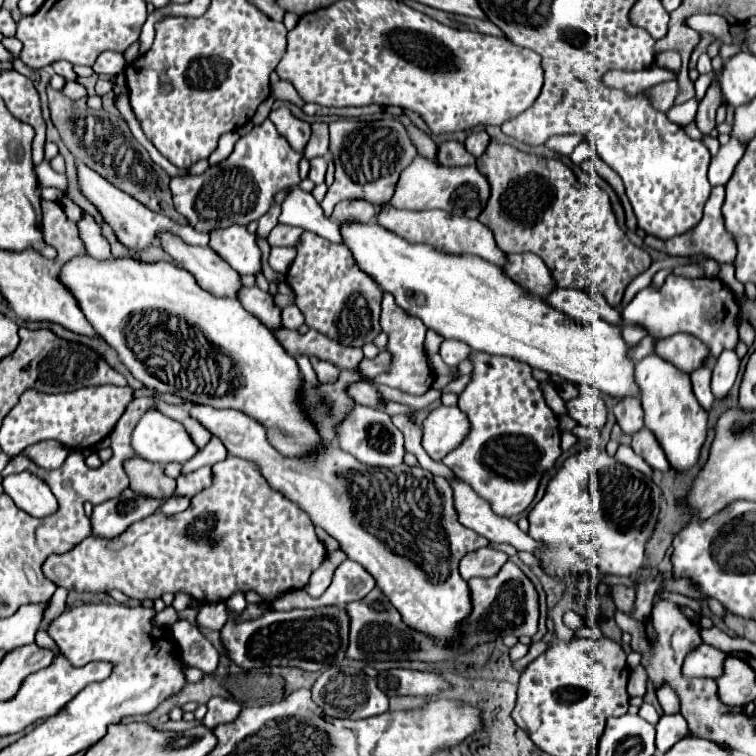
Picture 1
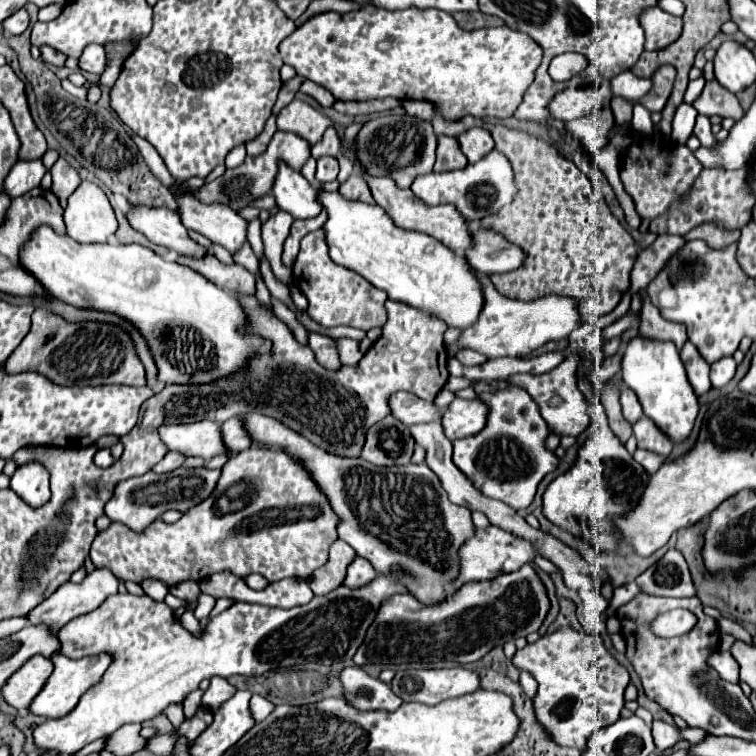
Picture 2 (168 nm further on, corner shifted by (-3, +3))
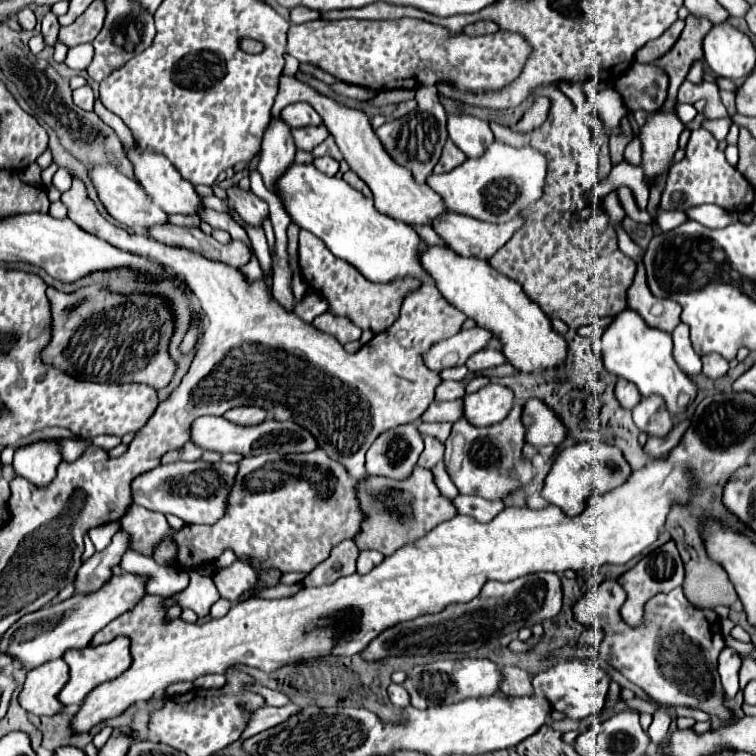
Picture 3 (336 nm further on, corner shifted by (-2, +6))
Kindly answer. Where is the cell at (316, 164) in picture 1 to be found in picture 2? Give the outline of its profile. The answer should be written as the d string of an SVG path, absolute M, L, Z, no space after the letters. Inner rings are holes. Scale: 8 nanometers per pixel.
M319 157L317 159L317 173L315 173L315 179L325 183L325 181L335 181L339 173L339 165L337 165L337 159L335 157Z

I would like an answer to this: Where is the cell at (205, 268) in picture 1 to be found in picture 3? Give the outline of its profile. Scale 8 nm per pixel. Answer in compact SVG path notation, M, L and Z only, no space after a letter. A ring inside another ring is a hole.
M112 164L88 166L88 176L92 180L92 186L98 192L100 202L108 210L108 214L114 216L120 224L128 226L130 230L146 232L146 226L162 224L168 220L168 216L162 212L162 208L154 206L154 202L150 202L150 198L146 198L146 194L142 194L142 188L138 186L138 182L134 182L132 178L126 178L122 172L118 172L116 166L112 166Z

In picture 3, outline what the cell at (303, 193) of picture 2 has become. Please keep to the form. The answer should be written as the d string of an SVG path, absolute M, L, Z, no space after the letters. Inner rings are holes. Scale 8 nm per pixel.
M272 118L264 130L258 160L258 172L262 174L266 188L274 190L274 182L280 174L284 174L284 168L290 166L294 154L296 144L292 138L292 128L282 118Z

